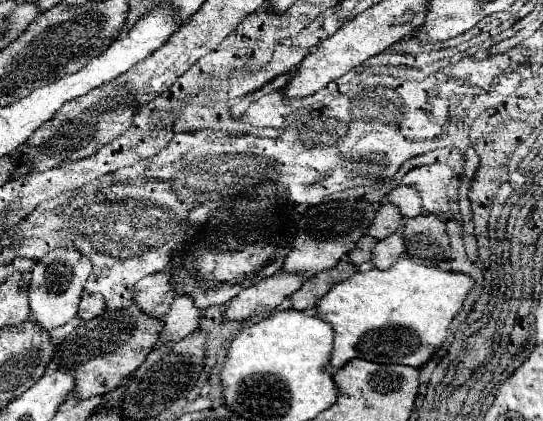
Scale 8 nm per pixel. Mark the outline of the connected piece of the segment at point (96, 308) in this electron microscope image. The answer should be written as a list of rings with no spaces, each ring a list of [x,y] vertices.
[[[85,294],[79,304],[79,318],[91,320],[91,318],[103,314],[103,310],[105,310],[105,300],[101,294]]]

